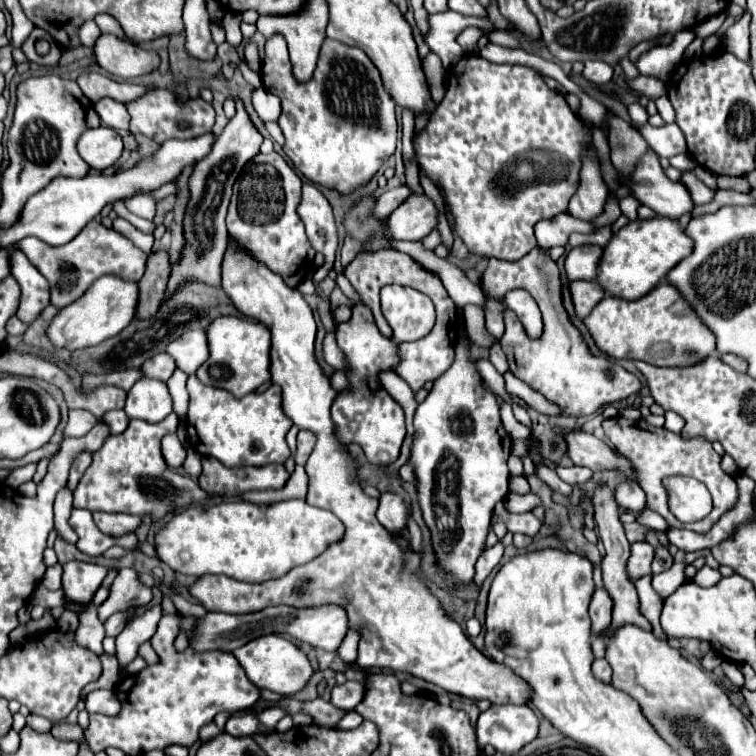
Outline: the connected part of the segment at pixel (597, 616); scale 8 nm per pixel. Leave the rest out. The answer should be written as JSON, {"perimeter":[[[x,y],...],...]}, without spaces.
{"perimeter":[[[597,589],[593,595],[593,601],[589,605],[589,617],[591,617],[591,639],[597,639],[599,633],[603,633],[611,623],[611,597],[605,593],[605,589]]]}

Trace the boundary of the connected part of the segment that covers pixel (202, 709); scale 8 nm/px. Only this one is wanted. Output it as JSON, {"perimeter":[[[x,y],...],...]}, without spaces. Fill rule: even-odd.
{"perimeter":[[[165,613],[161,617],[157,633],[153,635],[153,649],[159,655],[159,663],[147,665],[143,671],[137,673],[137,677],[127,677],[119,683],[119,687],[115,689],[115,695],[121,701],[121,711],[115,717],[105,717],[105,715],[89,717],[89,727],[85,729],[85,743],[93,753],[99,753],[107,747],[119,747],[127,755],[139,755],[151,749],[165,749],[167,745],[173,745],[173,743],[189,747],[197,741],[199,729],[203,725],[213,723],[217,713],[241,711],[251,707],[259,699],[259,689],[245,677],[245,671],[241,669],[233,653],[225,653],[225,651],[199,653],[191,645],[181,653],[175,649],[177,635],[185,631],[187,639],[191,641],[195,637],[195,629],[197,629],[197,617],[193,615]]]}

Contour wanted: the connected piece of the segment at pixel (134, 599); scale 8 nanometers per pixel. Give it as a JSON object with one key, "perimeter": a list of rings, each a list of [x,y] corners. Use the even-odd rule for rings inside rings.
{"perimeter":[[[127,567],[127,569],[119,569],[119,575],[111,585],[111,593],[107,601],[97,609],[97,613],[99,619],[105,621],[109,615],[117,611],[123,611],[131,605],[143,607],[149,601],[151,601],[151,589],[141,583],[139,573],[133,567]]]}

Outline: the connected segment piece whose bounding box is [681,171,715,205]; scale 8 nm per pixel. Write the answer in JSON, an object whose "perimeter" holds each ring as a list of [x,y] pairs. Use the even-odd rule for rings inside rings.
{"perimeter":[[[691,171],[683,173],[681,183],[689,185],[689,191],[693,193],[693,201],[695,201],[695,205],[705,205],[705,203],[711,203],[711,201],[715,199],[715,189],[709,189],[707,185],[703,185]]]}

